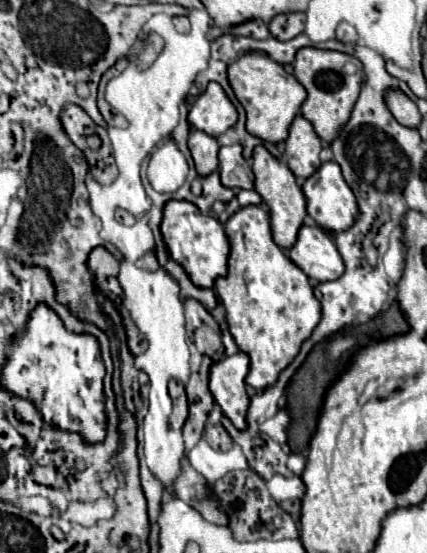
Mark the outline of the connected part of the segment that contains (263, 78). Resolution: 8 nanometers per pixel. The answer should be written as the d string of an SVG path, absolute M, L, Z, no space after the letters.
M265 54L241 56L229 66L227 74L231 88L235 90L235 96L247 112L247 132L267 142L283 142L287 138L293 118L299 114L301 104L307 98L307 92L297 82L297 78L287 74L281 64L277 64Z

